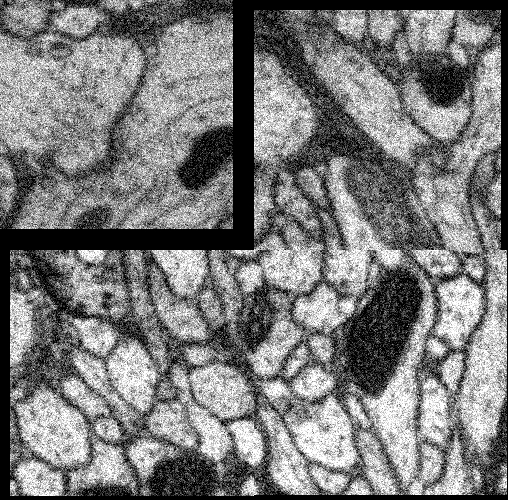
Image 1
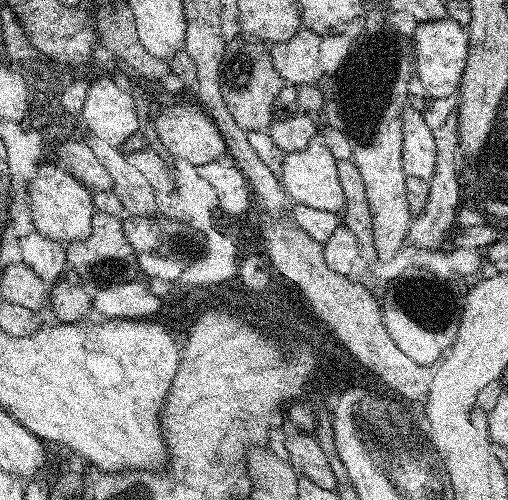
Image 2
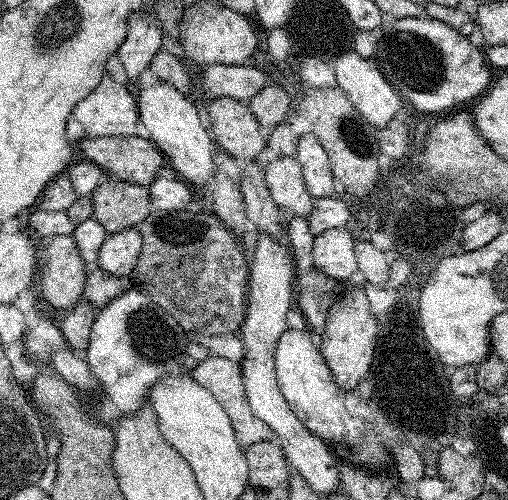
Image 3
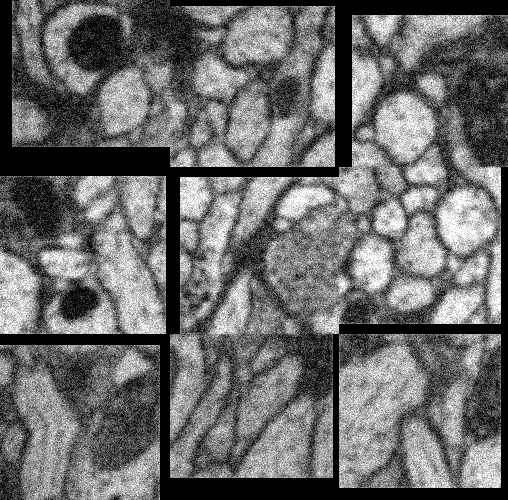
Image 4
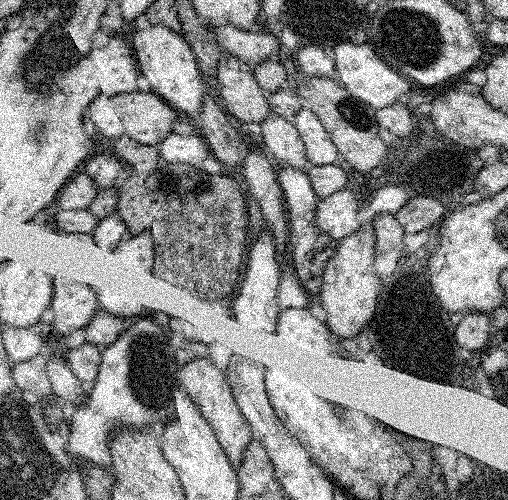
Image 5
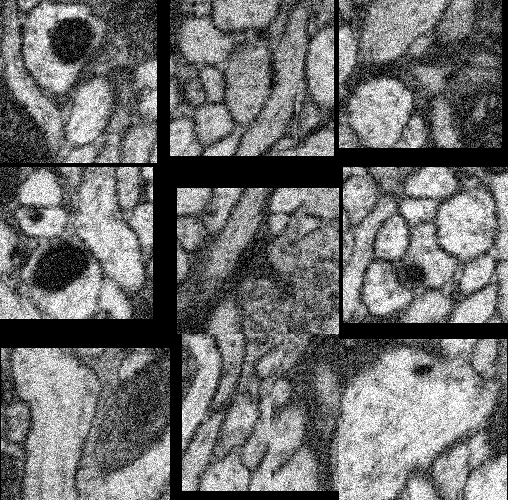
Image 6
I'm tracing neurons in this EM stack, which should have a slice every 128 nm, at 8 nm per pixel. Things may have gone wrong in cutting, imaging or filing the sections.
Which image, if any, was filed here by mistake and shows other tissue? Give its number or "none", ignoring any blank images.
none

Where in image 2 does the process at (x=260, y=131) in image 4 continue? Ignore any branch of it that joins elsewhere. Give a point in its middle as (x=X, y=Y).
(x=251, y=87)

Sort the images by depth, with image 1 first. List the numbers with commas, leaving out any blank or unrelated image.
1, 2, 6, 4, 5, 3

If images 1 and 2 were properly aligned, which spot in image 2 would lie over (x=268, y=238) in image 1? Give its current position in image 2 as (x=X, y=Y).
(x=289, y=489)

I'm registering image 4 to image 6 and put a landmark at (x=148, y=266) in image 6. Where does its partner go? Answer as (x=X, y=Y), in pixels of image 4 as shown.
(x=161, y=307)

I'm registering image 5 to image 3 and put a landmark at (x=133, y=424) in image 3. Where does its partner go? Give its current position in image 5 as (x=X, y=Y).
(x=135, y=461)

